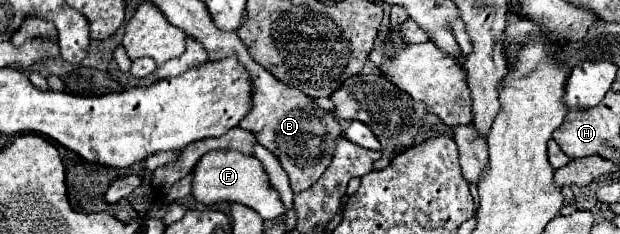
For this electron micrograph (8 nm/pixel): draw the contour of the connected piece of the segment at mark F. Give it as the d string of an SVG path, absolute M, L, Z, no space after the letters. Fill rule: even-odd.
M212 150L198 160L198 164L192 168L192 198L204 206L214 206L218 202L246 204L262 218L276 218L284 212L280 194L270 186L262 162L234 150Z

